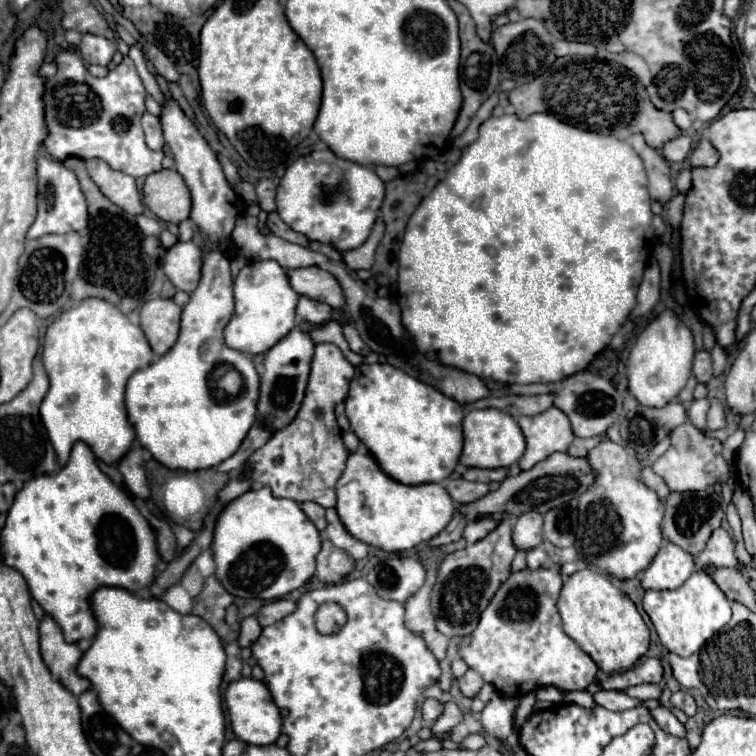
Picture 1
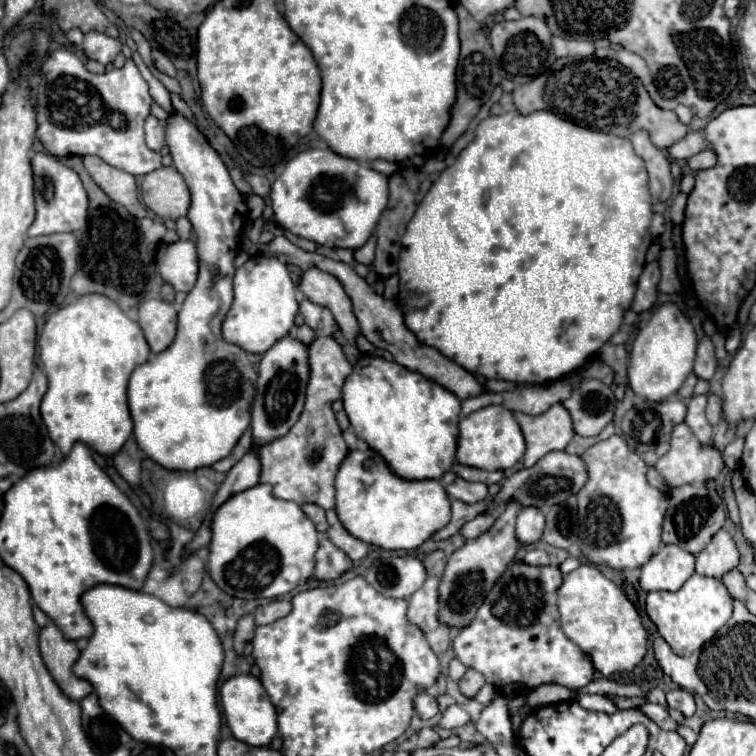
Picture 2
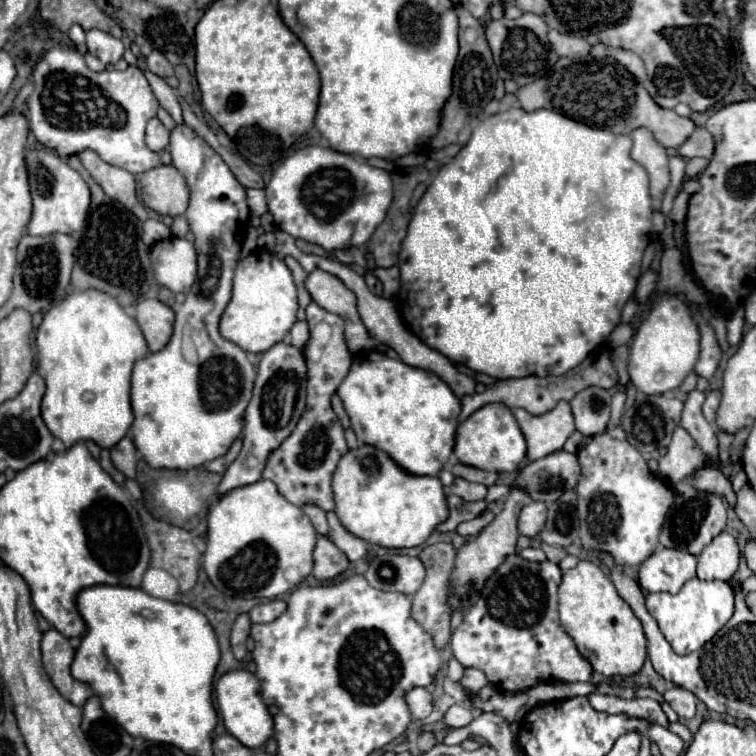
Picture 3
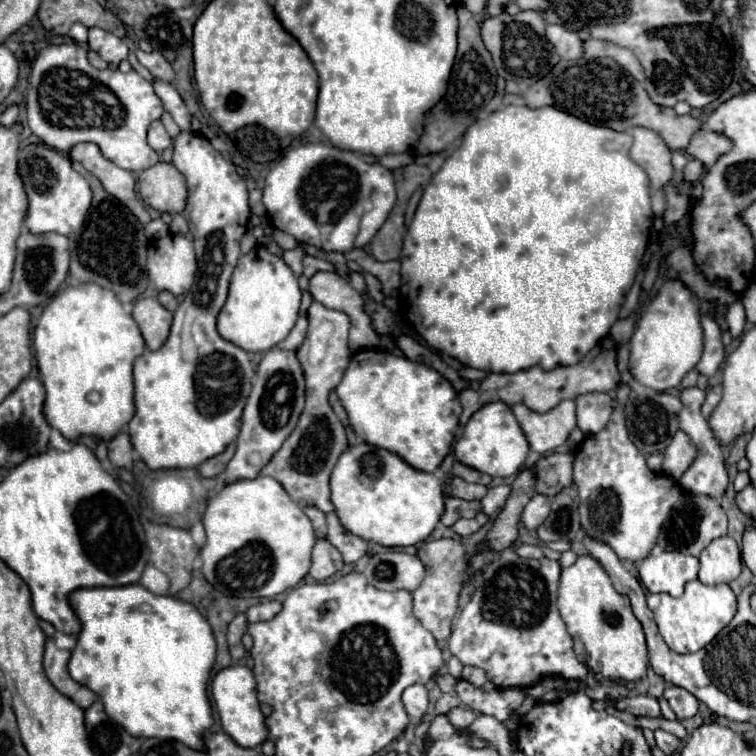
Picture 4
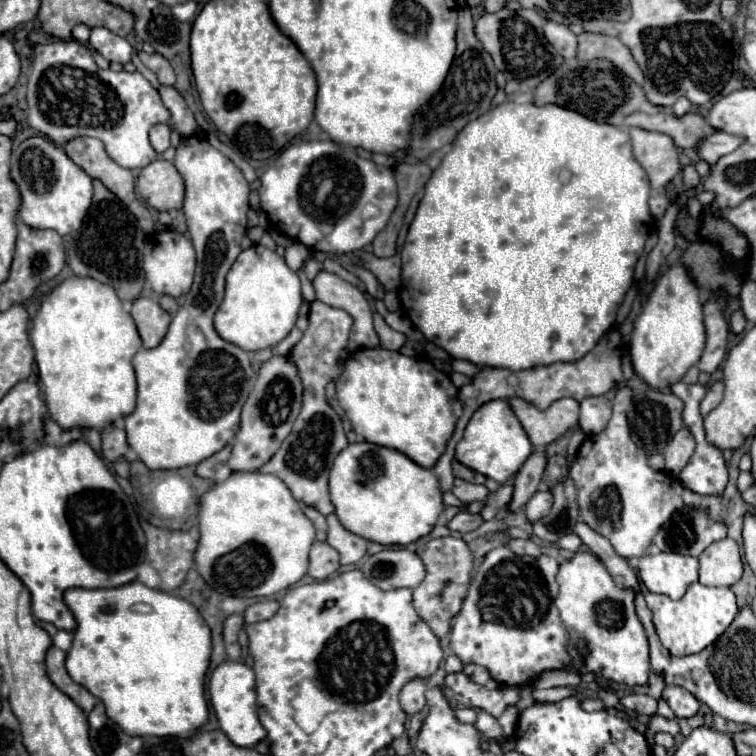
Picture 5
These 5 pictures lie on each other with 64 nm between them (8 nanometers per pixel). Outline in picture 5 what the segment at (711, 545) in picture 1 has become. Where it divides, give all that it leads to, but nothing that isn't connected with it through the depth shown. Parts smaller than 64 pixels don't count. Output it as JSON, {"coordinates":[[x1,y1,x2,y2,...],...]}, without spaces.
{"coordinates":[[732,538,712,542,698,560,704,586,732,586,742,578,740,548]]}

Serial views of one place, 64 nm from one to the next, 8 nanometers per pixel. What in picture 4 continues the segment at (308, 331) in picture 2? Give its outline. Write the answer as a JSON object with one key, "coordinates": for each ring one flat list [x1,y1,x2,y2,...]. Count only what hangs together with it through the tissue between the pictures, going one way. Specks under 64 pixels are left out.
{"coordinates":[[300,316,298,322,296,322,296,326,290,330,288,338,282,340,278,346,280,348,288,348,288,350,298,350,300,344,302,344,302,340,304,340,304,336,306,336,306,328,308,328,308,320,304,316]]}

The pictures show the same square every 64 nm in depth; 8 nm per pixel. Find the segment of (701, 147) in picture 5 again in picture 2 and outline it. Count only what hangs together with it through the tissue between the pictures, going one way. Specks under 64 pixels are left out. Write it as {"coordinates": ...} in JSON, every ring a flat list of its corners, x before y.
{"coordinates":[[688,132,682,140,678,140,676,144,672,144,668,148,668,154,670,154,672,160,688,160,696,152,704,150,706,146,708,146,708,142,704,140,702,132]]}

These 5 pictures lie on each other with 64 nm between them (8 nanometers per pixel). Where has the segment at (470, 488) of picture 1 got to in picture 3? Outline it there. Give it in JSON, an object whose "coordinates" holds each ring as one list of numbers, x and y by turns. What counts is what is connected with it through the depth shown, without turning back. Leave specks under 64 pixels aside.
{"coordinates":[[454,478,452,486,450,486,450,492,460,496,462,500,484,500,486,498,486,486,484,484,472,484,464,478]]}

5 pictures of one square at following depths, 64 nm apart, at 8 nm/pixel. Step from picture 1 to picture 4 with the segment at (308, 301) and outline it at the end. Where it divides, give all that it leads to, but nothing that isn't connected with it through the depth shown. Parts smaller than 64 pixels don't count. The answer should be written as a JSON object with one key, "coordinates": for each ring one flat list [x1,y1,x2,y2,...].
{"coordinates":[[312,302,308,308,308,322,310,340,306,336,304,344,298,348,298,356,306,376,306,408,282,448,262,468,262,476,276,478,284,486,292,502,300,506,310,504,320,508,322,512,332,512,334,504,330,502,328,480,336,460,342,452,346,452,348,442,344,426,328,404,328,394,340,384,344,370,348,368,352,358,352,352,348,348,350,320,348,316,344,316,344,312,334,312,324,308,320,302]]}

